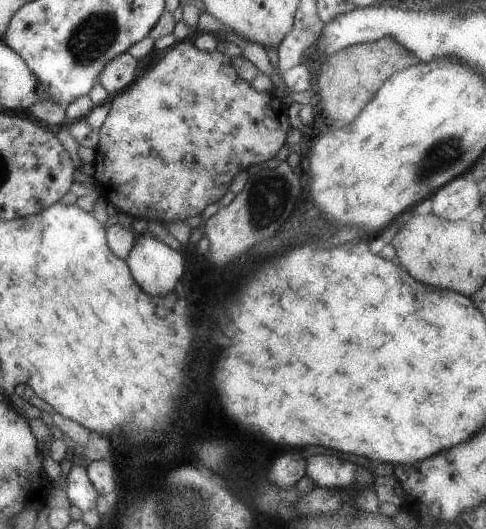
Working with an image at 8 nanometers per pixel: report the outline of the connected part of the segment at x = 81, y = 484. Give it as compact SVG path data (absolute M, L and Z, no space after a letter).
M73 464L67 476L68 487L65 492L71 505L76 505L83 512L96 507L96 499L99 493L89 480L87 469L84 466Z

